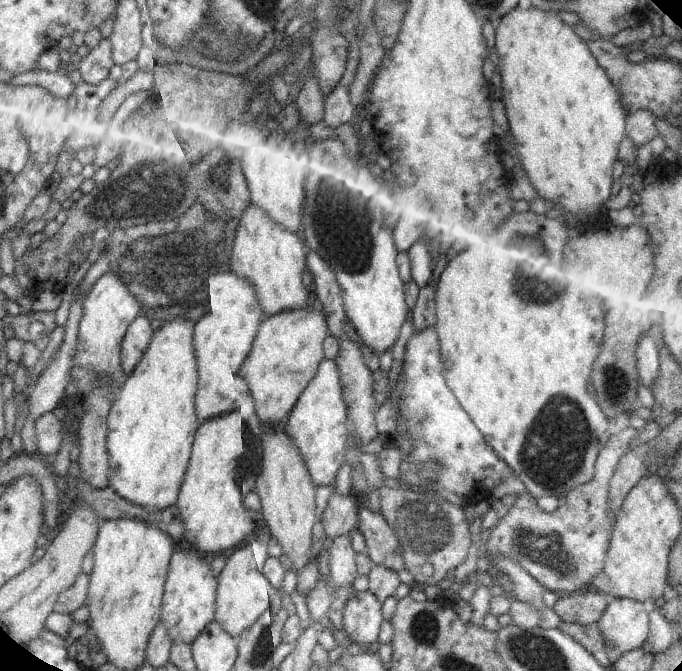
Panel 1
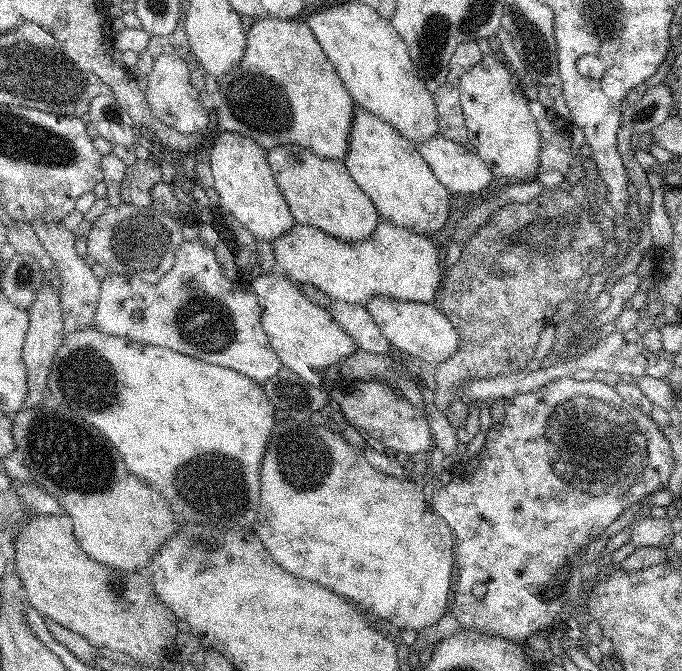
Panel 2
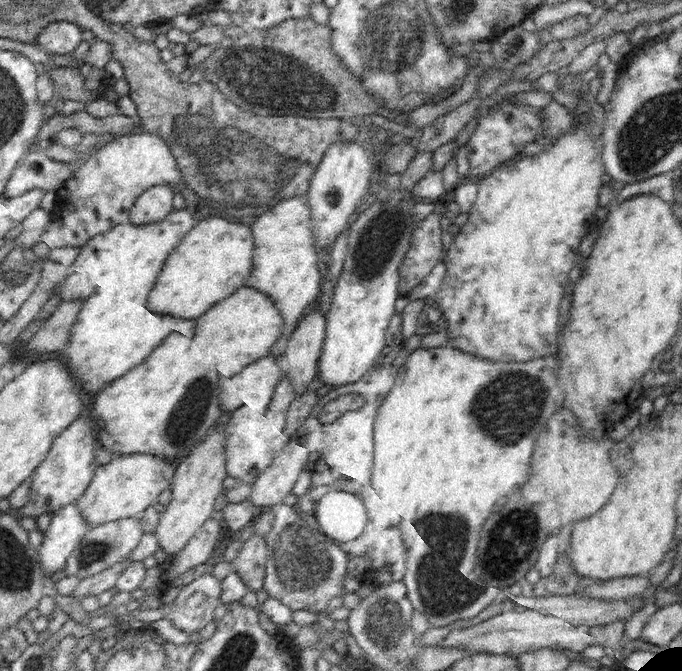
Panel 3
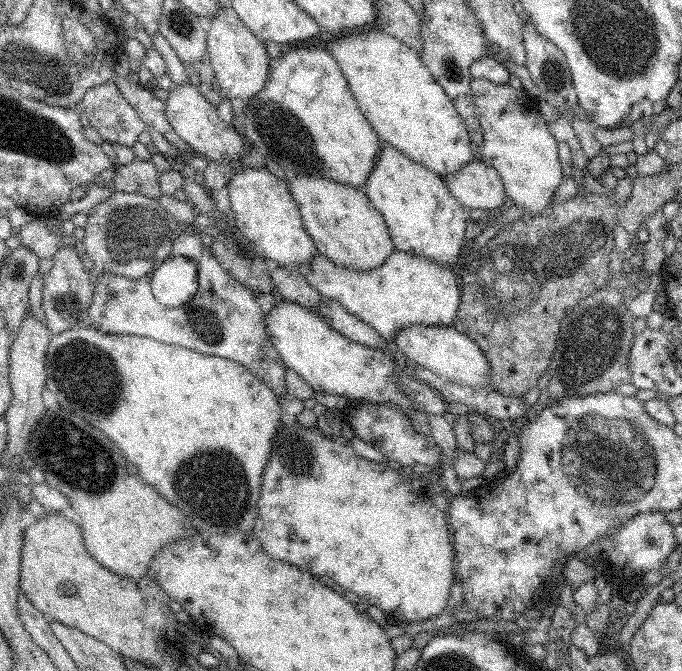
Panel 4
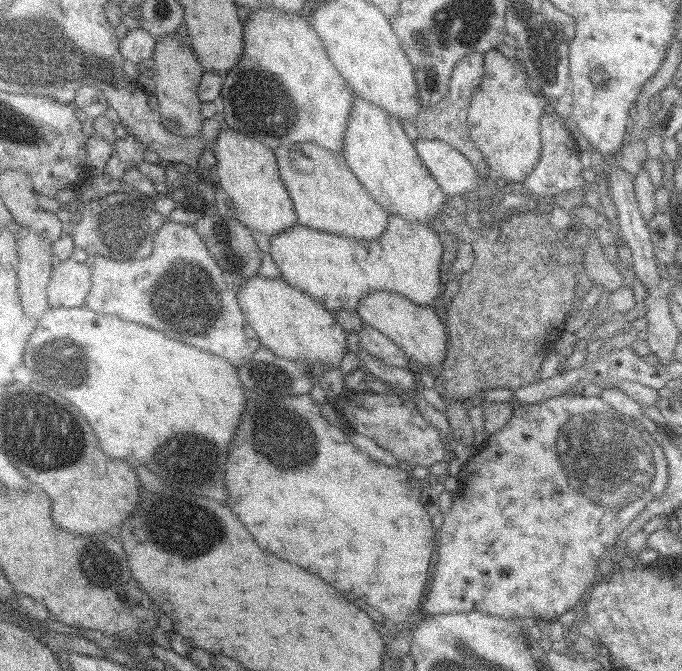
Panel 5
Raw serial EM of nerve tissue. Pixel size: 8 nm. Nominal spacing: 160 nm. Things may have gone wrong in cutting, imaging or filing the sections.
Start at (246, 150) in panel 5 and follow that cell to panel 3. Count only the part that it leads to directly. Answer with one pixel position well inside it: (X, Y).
(254, 436)

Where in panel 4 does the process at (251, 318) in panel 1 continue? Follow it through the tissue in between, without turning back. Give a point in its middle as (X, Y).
(423, 218)

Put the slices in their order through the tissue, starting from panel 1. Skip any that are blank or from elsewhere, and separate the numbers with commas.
1, 3, 4, 2, 5

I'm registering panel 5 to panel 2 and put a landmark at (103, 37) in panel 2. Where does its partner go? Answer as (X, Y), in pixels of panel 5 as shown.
(114, 49)

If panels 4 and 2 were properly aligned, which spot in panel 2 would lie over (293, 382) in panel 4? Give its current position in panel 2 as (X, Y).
(304, 394)

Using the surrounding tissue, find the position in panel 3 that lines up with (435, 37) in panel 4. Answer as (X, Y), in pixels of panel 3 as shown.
(44, 314)

